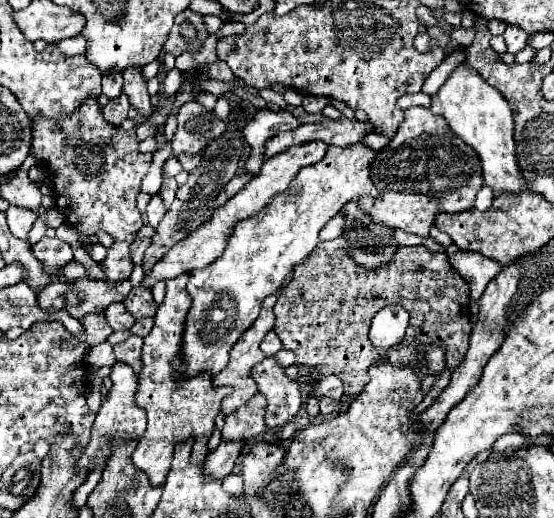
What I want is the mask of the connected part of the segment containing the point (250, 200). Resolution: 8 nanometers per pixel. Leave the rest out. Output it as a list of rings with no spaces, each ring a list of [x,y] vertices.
[[[308,142],[308,146],[296,146],[294,150],[288,150],[288,152],[276,154],[274,158],[268,158],[262,164],[260,174],[256,174],[240,192],[236,192],[232,198],[228,198],[226,204],[218,206],[214,210],[214,216],[208,222],[204,222],[202,226],[198,226],[198,230],[194,230],[194,234],[190,234],[188,238],[178,242],[158,264],[154,264],[150,276],[144,276],[142,286],[152,288],[158,280],[176,278],[176,276],[190,272],[194,268],[206,268],[210,262],[214,262],[224,252],[228,236],[234,232],[234,226],[238,222],[256,216],[266,206],[266,202],[270,202],[274,196],[282,194],[288,188],[288,184],[292,182],[292,178],[298,174],[300,168],[320,162],[324,158],[326,150],[328,150],[328,146],[324,142]]]

